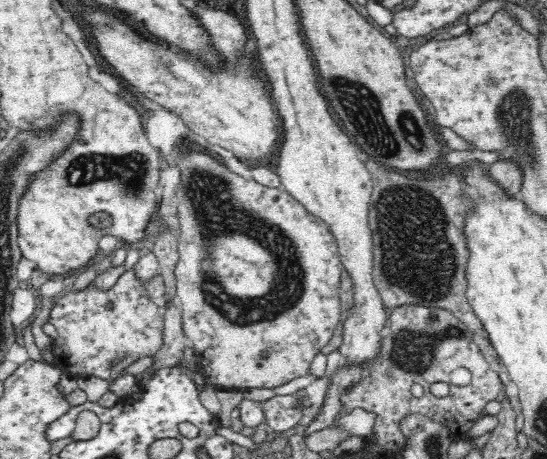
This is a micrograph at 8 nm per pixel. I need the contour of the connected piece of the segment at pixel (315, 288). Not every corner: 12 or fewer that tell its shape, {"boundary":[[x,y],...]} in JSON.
{"boundary":[[185,153],[176,295],[209,385],[311,372],[331,228]]}

